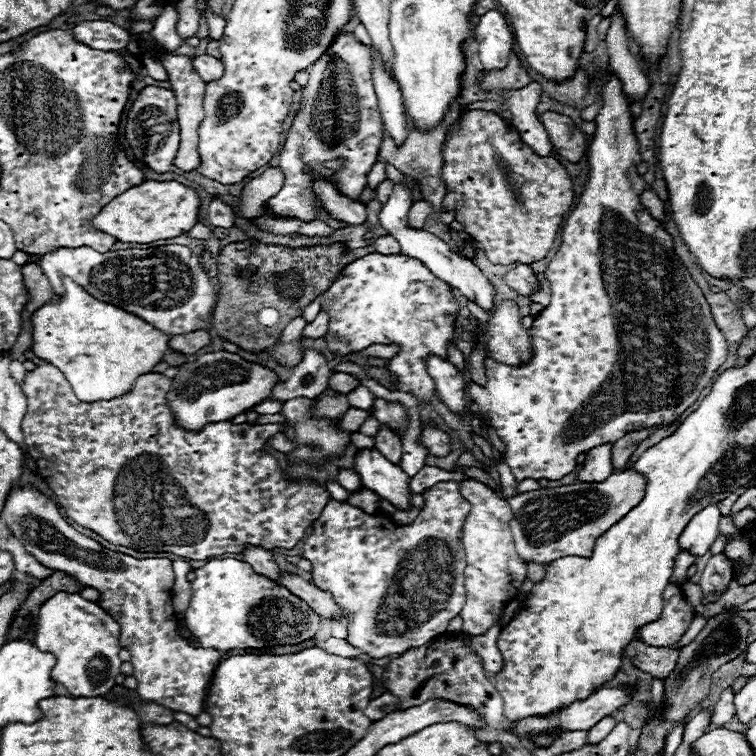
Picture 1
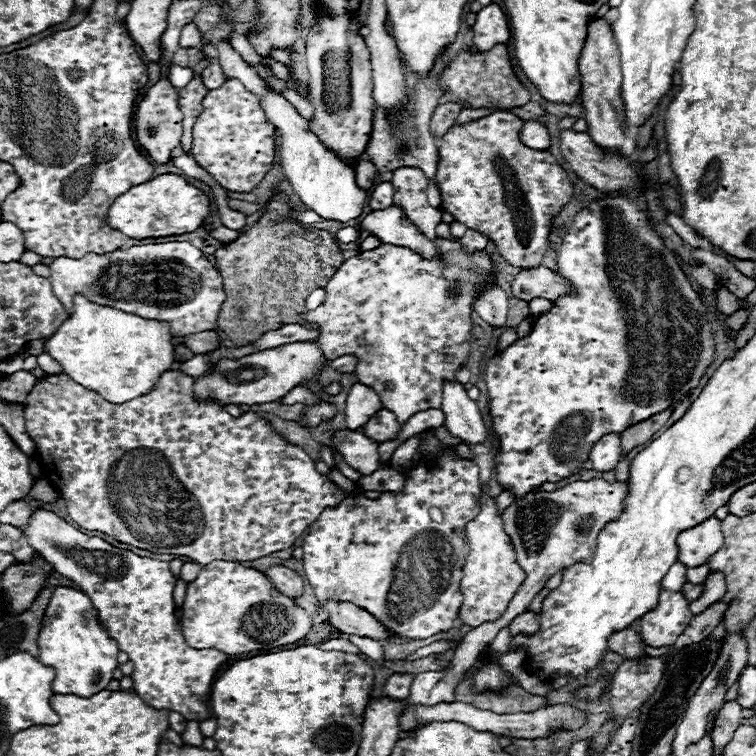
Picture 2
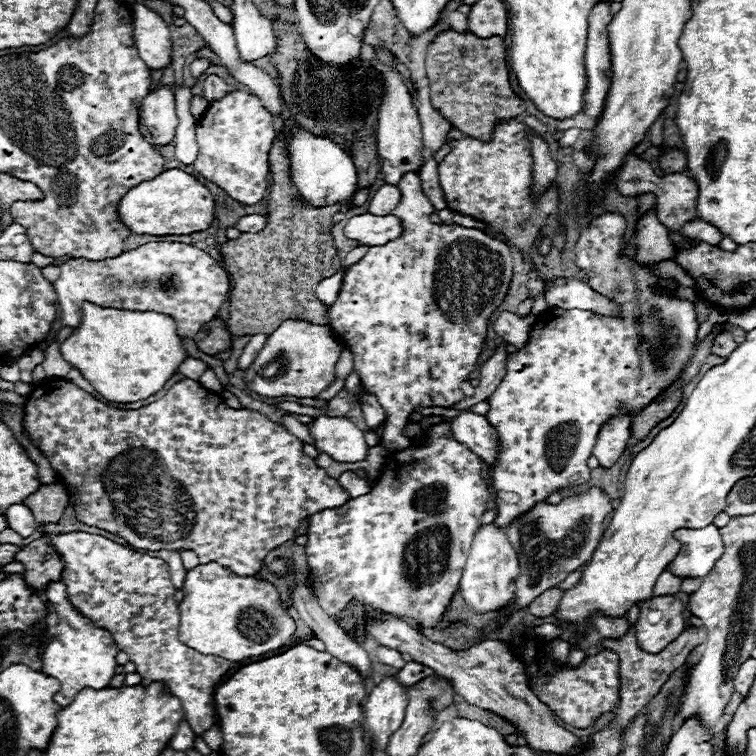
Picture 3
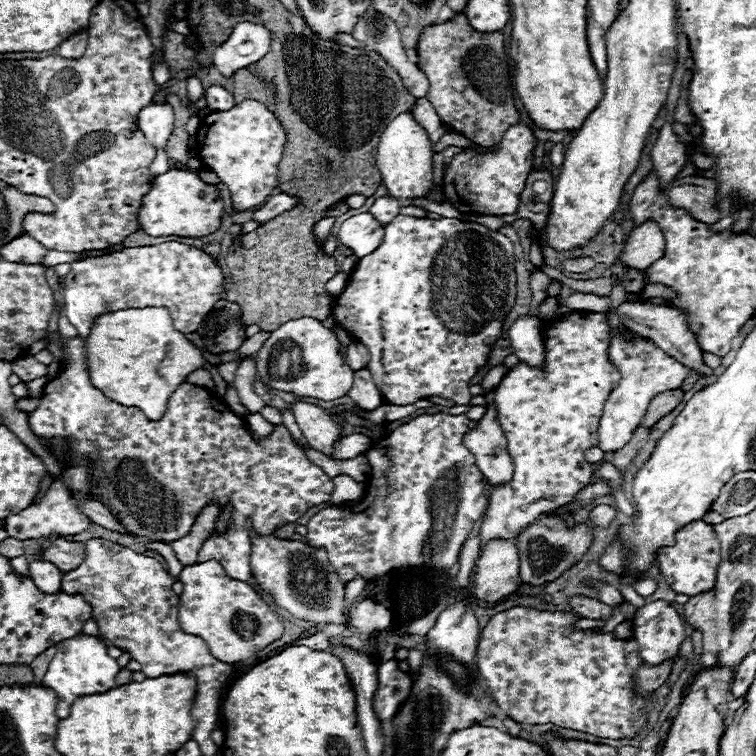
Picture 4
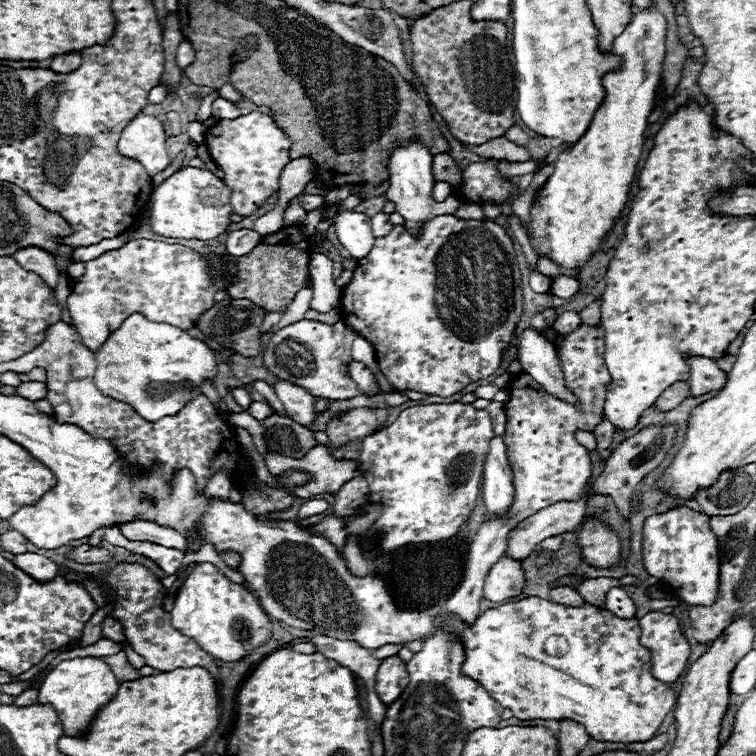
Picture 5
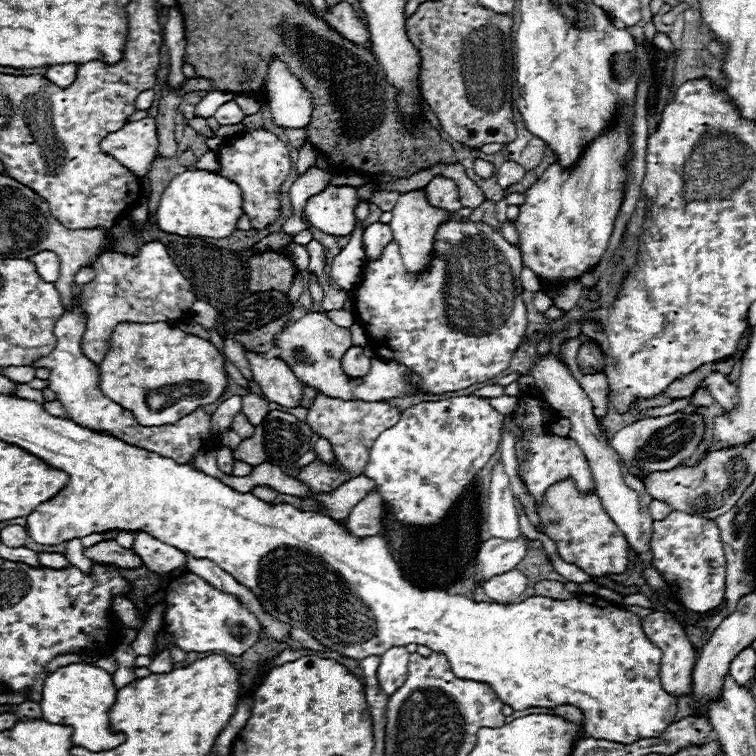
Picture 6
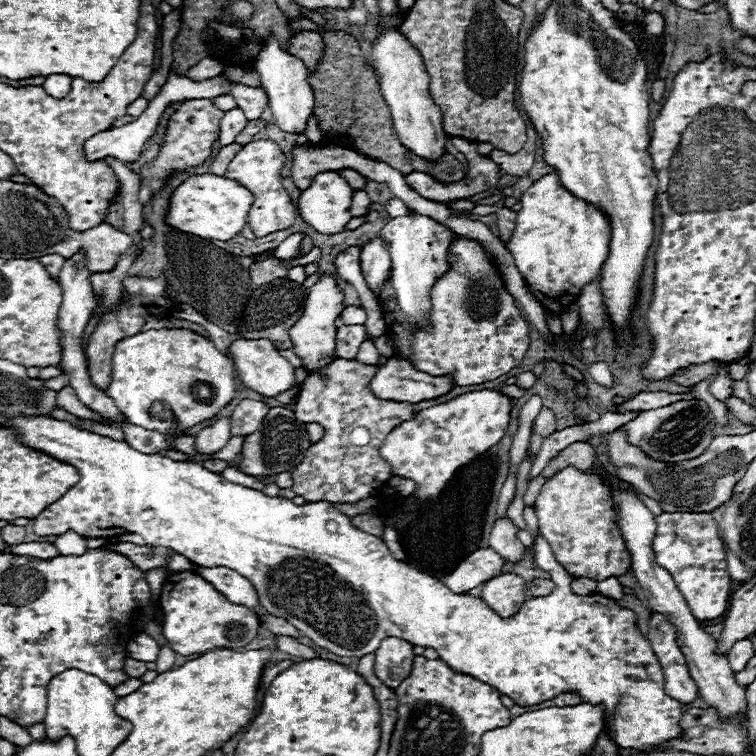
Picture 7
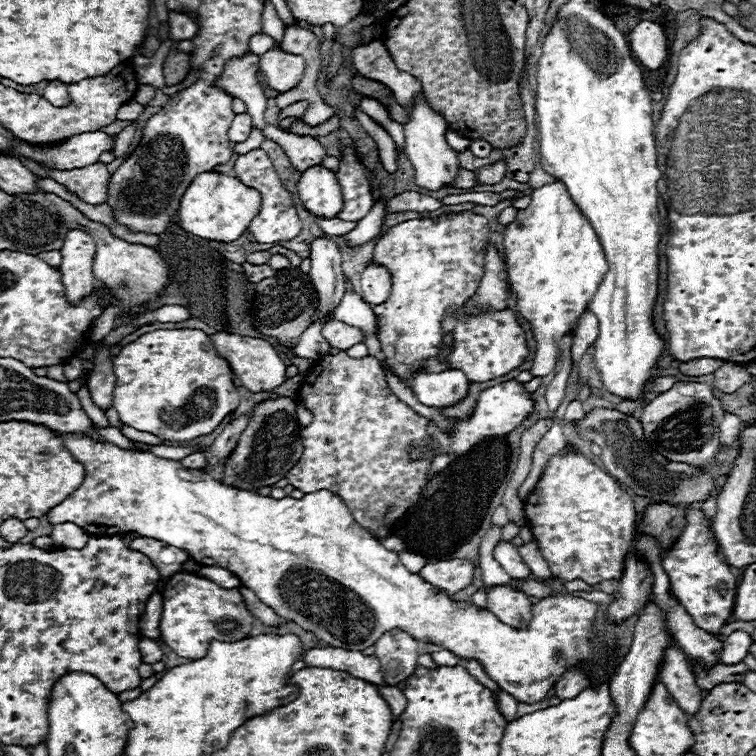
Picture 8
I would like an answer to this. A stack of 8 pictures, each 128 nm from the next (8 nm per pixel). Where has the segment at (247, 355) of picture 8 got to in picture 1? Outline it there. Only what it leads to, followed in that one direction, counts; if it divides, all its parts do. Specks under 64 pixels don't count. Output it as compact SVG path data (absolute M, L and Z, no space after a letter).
M362 450L354 460L354 468L368 490L400 510L412 508L410 476L400 466L388 462L378 450Z

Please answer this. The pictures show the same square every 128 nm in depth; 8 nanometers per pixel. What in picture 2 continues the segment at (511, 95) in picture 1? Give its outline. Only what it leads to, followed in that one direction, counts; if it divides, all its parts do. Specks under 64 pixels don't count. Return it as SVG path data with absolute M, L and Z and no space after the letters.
M524 120L520 140L532 150L548 150L550 146L550 134L546 126L542 126L538 120Z

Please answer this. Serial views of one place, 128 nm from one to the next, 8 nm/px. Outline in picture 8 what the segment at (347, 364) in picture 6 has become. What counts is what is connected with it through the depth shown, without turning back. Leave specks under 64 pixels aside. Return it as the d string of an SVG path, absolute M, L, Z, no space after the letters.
M338 320L326 322L324 328L322 328L322 336L336 350L348 350L350 346L354 346L358 342L364 342L362 330L358 330L354 326L348 326L344 322L338 322Z

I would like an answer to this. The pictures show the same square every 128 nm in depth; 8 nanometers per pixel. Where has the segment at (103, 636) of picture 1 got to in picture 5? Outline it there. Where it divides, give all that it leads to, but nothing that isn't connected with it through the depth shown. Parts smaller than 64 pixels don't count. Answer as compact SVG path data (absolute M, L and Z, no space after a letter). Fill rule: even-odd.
M32 552L16 556L14 564L20 570L24 570L28 576L32 576L36 582L50 582L58 574L58 566L52 560L48 560L46 556L40 556L40 554L32 554ZM86 656L86 658L74 658L74 660L62 660L40 684L38 690L38 700L44 704L52 704L58 720L64 728L66 734L72 736L80 736L88 730L96 710L100 710L100 706L108 704L116 690L118 690L118 682L110 670L110 666L102 660L102 658L94 658L94 656Z

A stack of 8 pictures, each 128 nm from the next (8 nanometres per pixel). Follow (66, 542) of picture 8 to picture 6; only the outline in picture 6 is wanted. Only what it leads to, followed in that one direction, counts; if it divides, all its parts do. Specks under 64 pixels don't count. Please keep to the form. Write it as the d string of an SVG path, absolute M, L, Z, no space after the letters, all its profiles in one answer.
M74 538L72 542L68 542L68 554L66 554L66 558L68 558L70 564L74 564L74 566L80 568L84 574L88 574L90 568L92 568L92 560L86 558L86 556L82 554L82 550L84 550L84 548L82 548L81 540Z

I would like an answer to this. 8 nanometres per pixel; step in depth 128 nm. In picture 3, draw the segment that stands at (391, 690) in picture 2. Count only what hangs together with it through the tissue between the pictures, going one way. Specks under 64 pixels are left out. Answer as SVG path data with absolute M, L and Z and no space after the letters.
M408 662L402 670L396 672L396 680L402 684L402 686L412 686L416 682L420 682L422 678L430 676L432 670L424 664L418 664L418 662Z

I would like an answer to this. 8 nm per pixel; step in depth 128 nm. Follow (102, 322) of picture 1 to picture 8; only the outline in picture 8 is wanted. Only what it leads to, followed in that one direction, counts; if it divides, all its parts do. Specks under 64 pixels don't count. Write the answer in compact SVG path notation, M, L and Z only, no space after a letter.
M154 330L138 340L126 344L118 356L114 356L114 398L112 406L118 410L120 422L150 432L162 440L184 442L194 440L202 434L210 434L230 412L238 408L240 394L234 384L234 372L230 364L218 356L212 340L202 330Z

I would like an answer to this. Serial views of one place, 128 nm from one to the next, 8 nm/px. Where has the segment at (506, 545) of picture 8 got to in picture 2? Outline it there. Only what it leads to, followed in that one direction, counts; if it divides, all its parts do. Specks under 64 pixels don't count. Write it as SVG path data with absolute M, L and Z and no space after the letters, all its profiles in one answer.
M444 380L442 386L442 412L446 416L444 426L464 442L484 442L488 432L482 418L482 412L478 410L476 402L468 398L468 392L464 384L458 380L450 382Z

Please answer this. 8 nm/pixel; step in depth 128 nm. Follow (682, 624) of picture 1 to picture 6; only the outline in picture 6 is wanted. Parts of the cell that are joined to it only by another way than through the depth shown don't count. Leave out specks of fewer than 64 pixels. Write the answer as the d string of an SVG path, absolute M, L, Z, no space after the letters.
M652 612L650 616L646 616L642 620L642 628L644 634L648 636L648 640L658 646L662 650L662 658L660 658L660 680L664 690L668 690L670 694L690 694L692 690L692 670L694 670L694 648L690 644L690 640L686 638L682 624L674 618L674 614L670 612Z

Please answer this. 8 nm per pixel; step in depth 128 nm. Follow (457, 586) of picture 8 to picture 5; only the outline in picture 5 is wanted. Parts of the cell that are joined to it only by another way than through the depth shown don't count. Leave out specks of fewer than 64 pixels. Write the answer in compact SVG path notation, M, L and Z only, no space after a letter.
M578 498L574 502L564 500L526 518L516 530L512 530L506 554L526 560L544 538L572 532L586 512L586 502L588 498Z

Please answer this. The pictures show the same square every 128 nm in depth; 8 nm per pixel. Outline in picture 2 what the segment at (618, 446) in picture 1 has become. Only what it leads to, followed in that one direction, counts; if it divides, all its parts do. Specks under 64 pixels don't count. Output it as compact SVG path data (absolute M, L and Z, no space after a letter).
M664 410L664 412L652 416L652 418L648 418L648 420L644 420L644 422L640 422L640 424L630 426L628 430L624 430L624 432L620 434L622 456L626 456L632 448L636 448L636 446L644 444L646 440L650 440L650 438L664 426L664 422L668 420L670 414L672 414L672 410Z

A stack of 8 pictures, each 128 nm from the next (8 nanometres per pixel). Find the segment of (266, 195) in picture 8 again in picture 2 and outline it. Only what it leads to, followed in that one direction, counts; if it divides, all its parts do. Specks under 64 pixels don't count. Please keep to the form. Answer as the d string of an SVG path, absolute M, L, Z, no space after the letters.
M228 78L220 88L216 90L208 90L208 94L202 100L202 114L196 122L196 126L192 128L192 156L196 160L198 166L202 166L208 174L212 174L216 178L216 182L220 182L220 186L224 186L226 190L232 192L250 192L258 186L258 182L264 178L264 174L270 170L274 156L276 156L276 126L266 118L260 100L256 94L252 94L250 90L246 90L246 86L236 80L236 78Z

